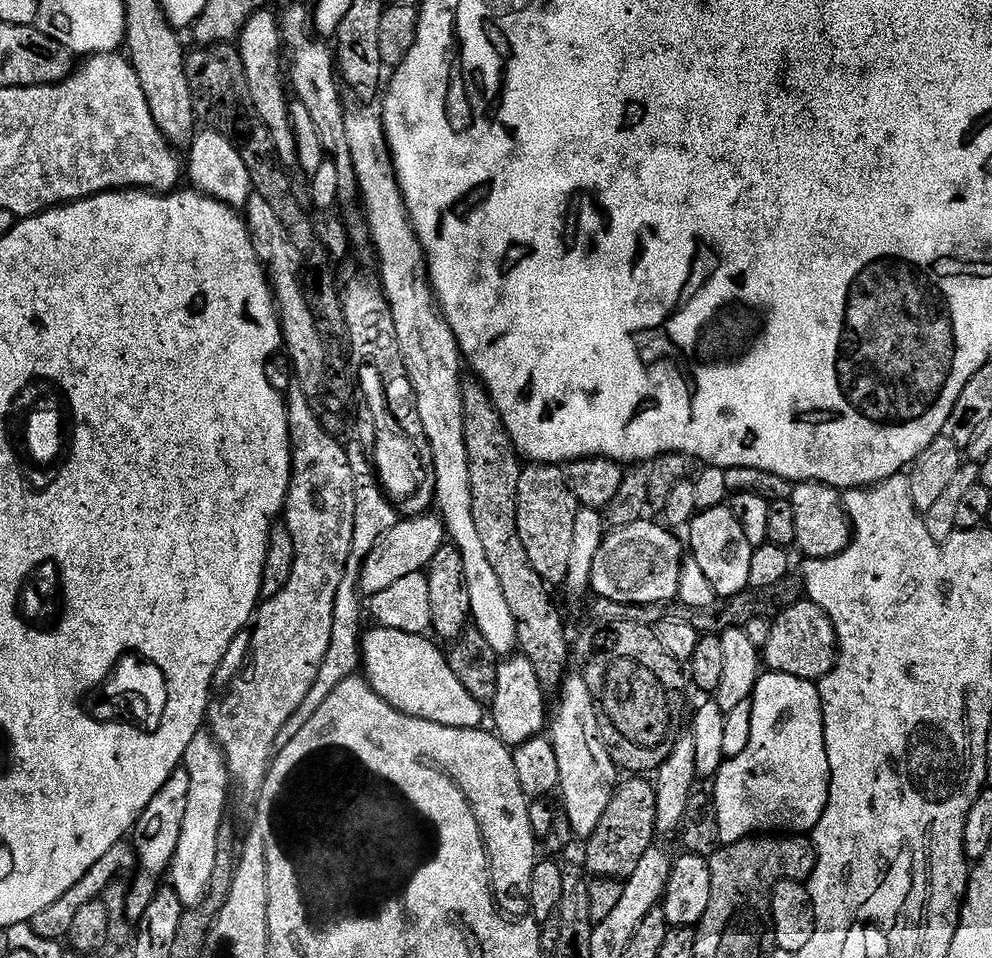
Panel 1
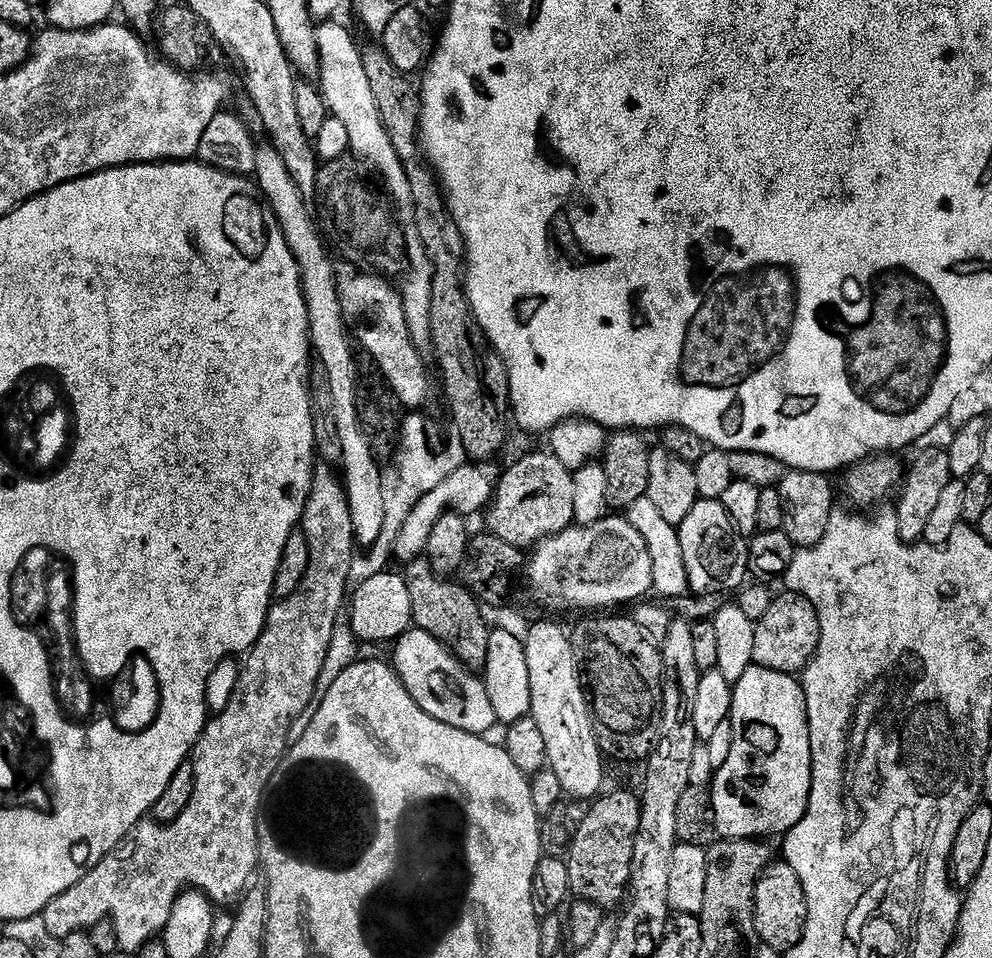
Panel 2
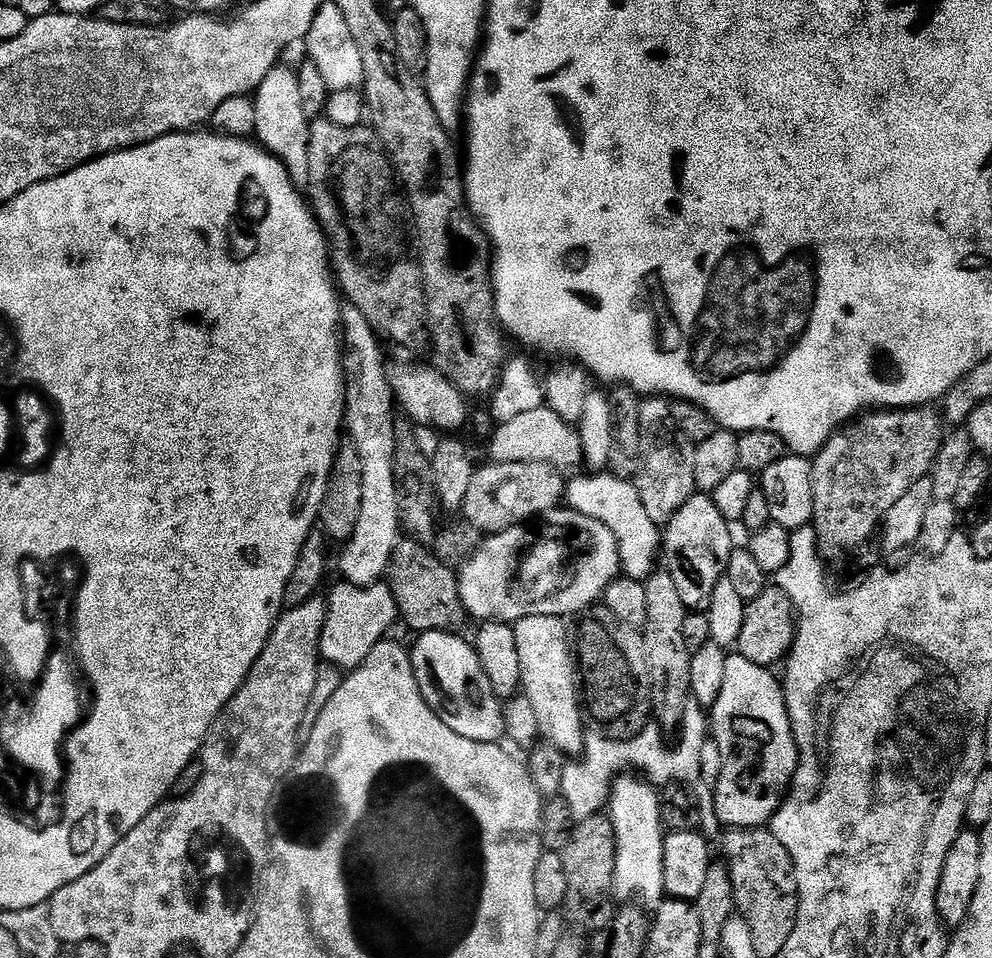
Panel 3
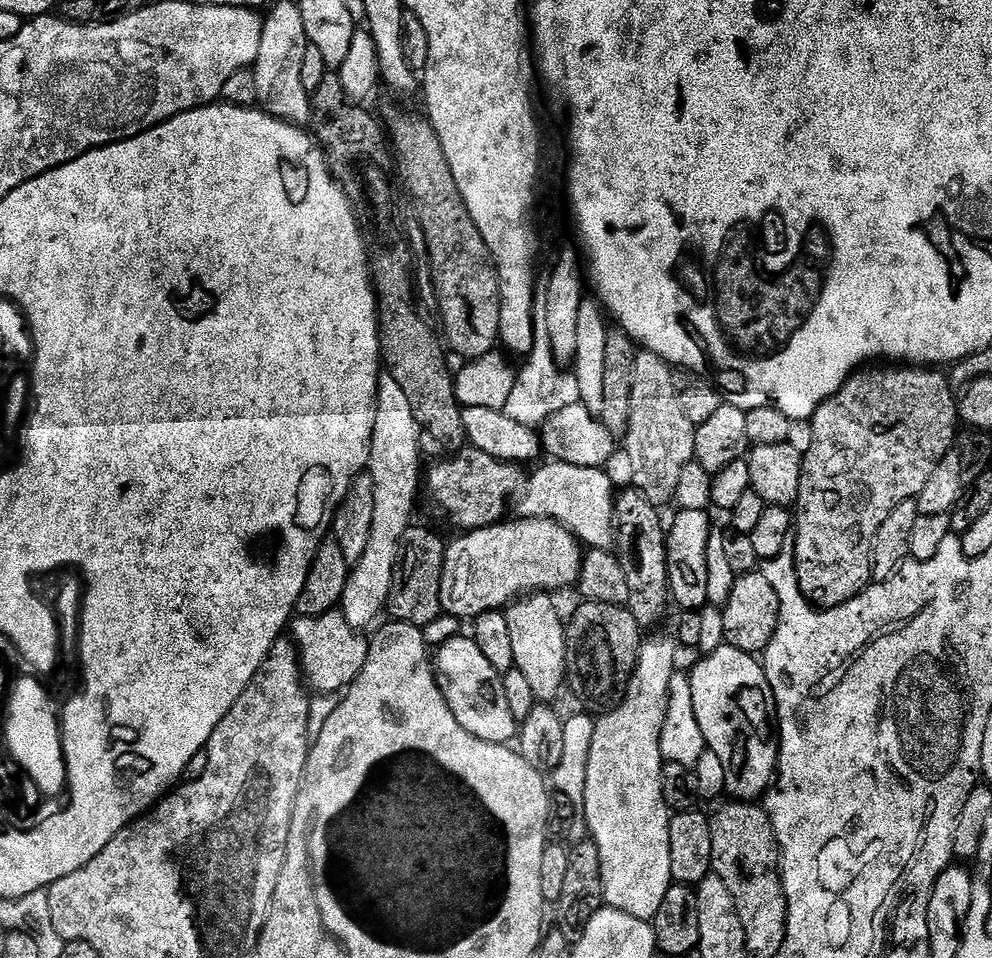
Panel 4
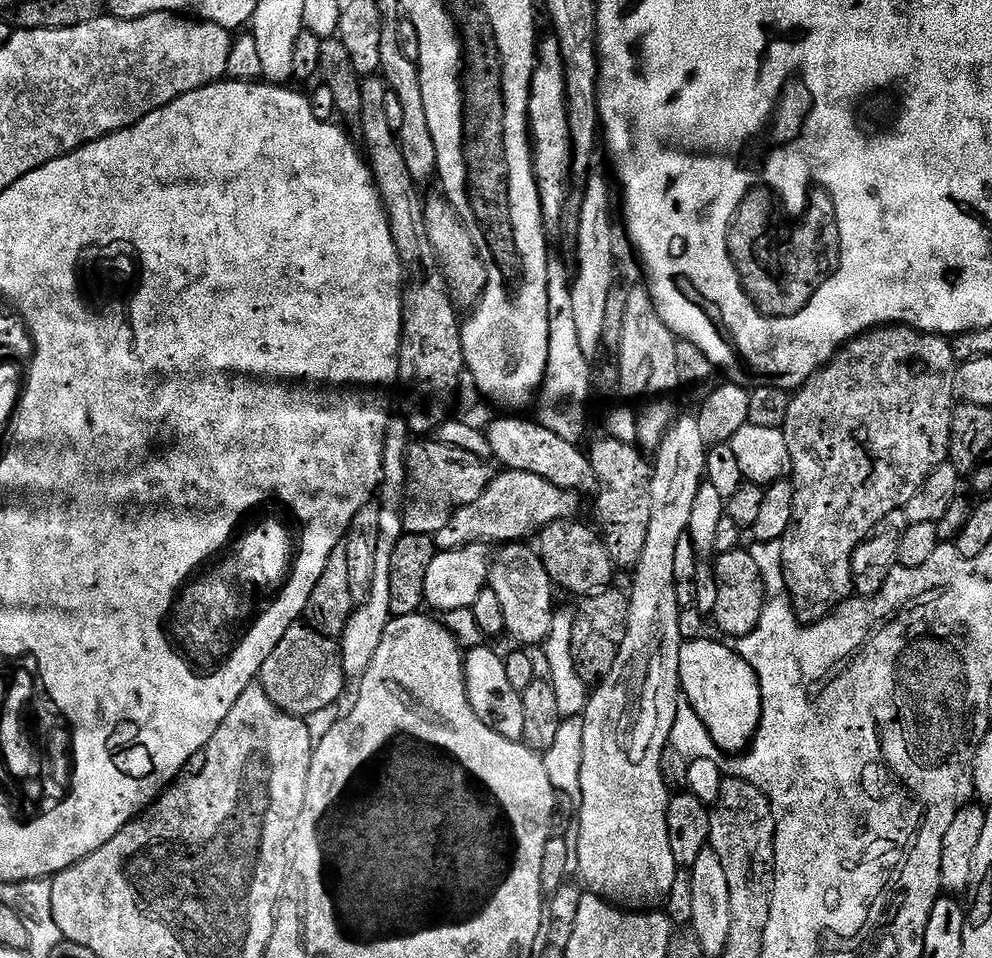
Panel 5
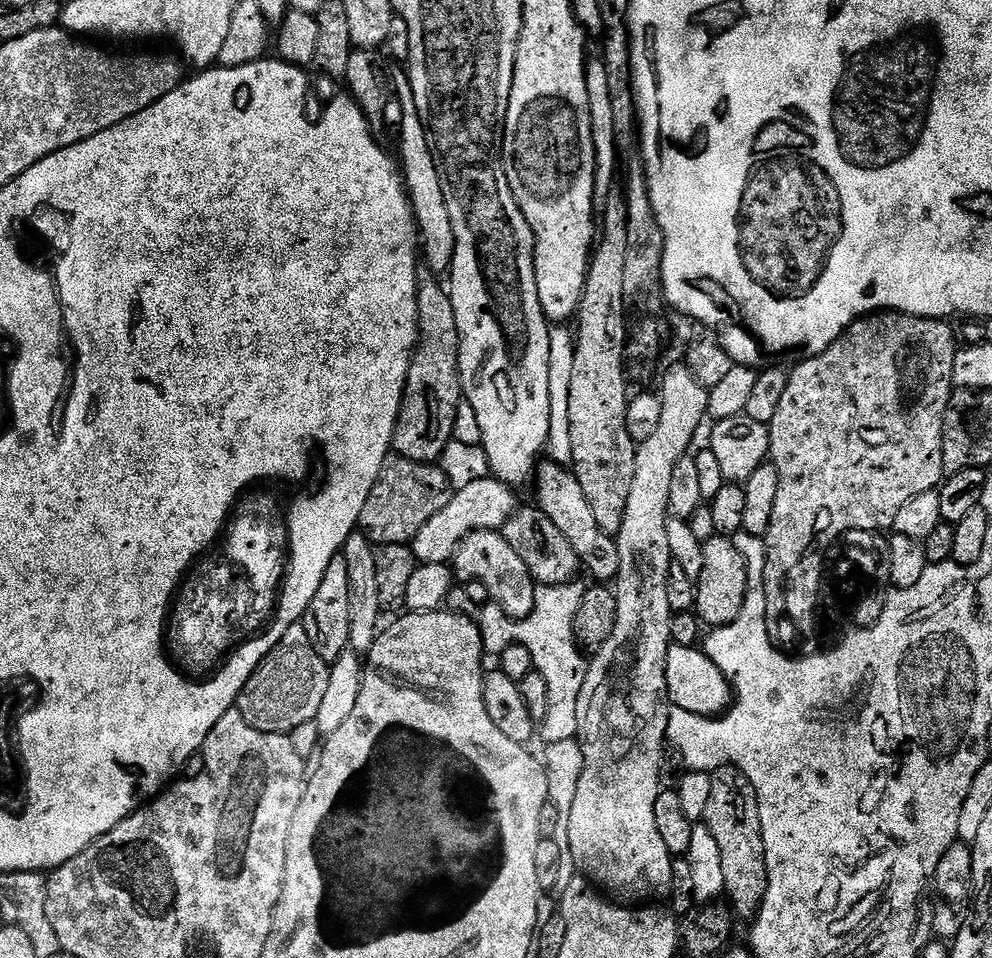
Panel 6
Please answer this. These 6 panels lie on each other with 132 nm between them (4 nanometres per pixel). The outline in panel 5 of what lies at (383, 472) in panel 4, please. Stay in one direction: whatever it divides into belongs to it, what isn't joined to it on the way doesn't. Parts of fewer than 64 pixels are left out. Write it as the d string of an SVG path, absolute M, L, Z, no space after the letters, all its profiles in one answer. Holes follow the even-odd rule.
M392 418L388 421L388 432L384 436L384 479L382 481L382 493L384 500L380 509L380 541L377 544L377 568L374 570L373 586L364 604L359 605L353 611L350 622L346 622L346 630L338 638L340 649L340 661L344 667L345 677L359 678L370 666L374 653L378 650L378 642L382 642L382 634L386 634L388 621L393 619L390 610L390 558L394 554L394 546L401 536L405 535L403 517L398 503L408 479L408 445L410 433L405 421L400 418Z

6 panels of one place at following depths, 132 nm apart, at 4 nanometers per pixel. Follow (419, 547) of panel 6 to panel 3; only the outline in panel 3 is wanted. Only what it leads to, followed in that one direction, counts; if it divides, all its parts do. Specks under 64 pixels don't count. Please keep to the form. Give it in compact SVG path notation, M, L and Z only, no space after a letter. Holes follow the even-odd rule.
M587 474L588 476L576 476L567 481L566 504L573 512L581 512L586 518L594 518L602 522L614 534L620 551L620 565L623 575L629 576L631 580L647 581L653 572L657 571L656 556L662 552L662 532L650 517L646 509L642 507L642 498L638 498L638 490L632 480L623 480L611 474Z

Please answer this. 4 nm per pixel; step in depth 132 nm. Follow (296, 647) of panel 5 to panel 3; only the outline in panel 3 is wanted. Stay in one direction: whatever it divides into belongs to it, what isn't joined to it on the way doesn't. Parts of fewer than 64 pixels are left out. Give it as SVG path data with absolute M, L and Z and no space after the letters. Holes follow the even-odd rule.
M347 582L339 583L334 585L332 593L327 593L326 596L328 613L326 614L326 626L322 630L320 639L320 655L335 668L351 670L358 667L368 657L370 650L374 650L374 646L378 646L381 640L391 633L388 631L391 630L392 623L397 623L398 613L394 594L388 589L387 583L371 584L368 588L355 588L353 584Z

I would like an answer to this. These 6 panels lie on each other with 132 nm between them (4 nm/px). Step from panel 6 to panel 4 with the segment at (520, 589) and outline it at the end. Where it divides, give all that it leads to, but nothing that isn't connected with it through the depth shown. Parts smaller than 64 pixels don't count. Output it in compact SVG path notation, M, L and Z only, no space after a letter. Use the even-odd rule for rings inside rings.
M528 594L515 601L507 609L506 622L510 626L510 639L514 645L515 671L526 674L537 701L552 702L563 689L568 675L566 662L565 621L560 621L560 612L551 595Z

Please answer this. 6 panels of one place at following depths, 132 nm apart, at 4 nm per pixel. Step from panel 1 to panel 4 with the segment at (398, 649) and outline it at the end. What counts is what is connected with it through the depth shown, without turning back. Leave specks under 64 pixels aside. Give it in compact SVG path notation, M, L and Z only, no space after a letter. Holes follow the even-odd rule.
M459 634L444 640L437 652L435 649L434 667L442 698L446 698L451 713L464 730L491 744L507 745L517 737L518 722L507 703L503 675L483 657L473 637L464 637Z

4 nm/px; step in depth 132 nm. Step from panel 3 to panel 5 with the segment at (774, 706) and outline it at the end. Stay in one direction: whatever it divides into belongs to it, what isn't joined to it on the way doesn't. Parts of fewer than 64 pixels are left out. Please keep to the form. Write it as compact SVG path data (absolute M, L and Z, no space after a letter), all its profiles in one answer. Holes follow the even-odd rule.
M708 639L681 643L680 687L721 753L740 754L751 745L756 729L760 727L760 683L755 670L740 657L739 652L729 645L728 649L726 645Z

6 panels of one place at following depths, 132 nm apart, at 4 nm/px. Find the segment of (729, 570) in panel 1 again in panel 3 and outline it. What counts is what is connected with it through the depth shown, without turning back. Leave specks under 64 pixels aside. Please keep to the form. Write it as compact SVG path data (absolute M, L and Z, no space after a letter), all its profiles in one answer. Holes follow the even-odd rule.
M697 494L670 518L662 532L662 556L668 559L666 570L674 578L674 586L682 597L682 606L689 612L707 613L714 598L714 586L725 579L730 554L734 551L730 521L718 514L711 495Z

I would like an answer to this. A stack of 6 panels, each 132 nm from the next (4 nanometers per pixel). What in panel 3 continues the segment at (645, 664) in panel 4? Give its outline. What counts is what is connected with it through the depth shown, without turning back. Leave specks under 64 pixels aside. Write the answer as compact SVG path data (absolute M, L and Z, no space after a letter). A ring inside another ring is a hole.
M624 774L612 786L612 794L606 805L606 815L612 821L616 835L616 883L614 896L624 900L620 902L635 902L640 906L659 905L665 899L664 879L662 878L662 854L664 853L664 837L666 829L660 821L660 796L657 789L649 784L647 779L636 774Z

